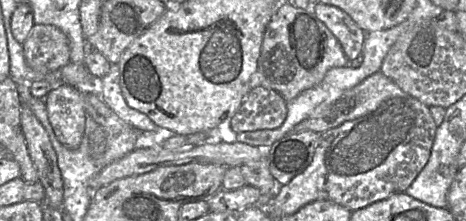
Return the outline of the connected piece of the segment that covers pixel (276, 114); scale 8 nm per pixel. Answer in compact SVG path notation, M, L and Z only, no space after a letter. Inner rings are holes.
M261 86L251 88L230 119L235 134L279 128L287 115L287 102L277 92Z

